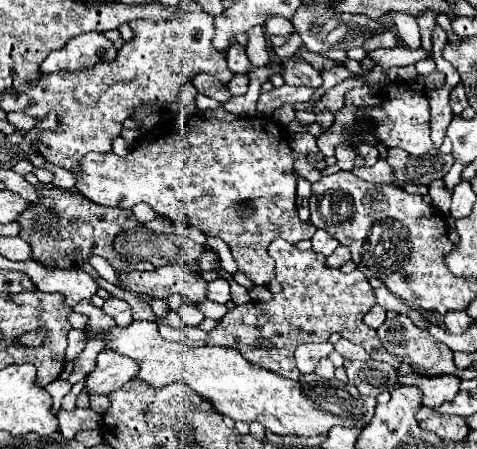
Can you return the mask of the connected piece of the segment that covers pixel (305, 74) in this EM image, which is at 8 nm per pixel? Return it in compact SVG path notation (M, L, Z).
M290 58L284 60L284 80L286 84L292 86L310 86L310 88L318 88L322 84L322 76L316 68L312 68L308 62L300 60L300 58Z

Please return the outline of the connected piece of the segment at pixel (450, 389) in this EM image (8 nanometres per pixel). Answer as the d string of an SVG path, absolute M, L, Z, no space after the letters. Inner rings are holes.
M398 374L400 386L418 386L422 390L422 402L428 408L442 406L444 402L452 402L460 392L460 378L456 374L444 374L438 378L426 378L422 374Z

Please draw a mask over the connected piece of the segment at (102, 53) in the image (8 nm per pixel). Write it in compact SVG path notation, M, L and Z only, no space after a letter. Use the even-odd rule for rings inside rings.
M80 34L72 38L62 50L50 52L40 66L40 72L50 74L58 70L84 70L98 62L112 62L116 58L114 44L104 34Z

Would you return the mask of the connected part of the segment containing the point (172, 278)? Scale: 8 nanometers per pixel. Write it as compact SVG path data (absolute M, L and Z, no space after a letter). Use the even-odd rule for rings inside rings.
M166 264L152 272L116 272L118 288L148 294L150 298L166 300L172 294L188 296L192 302L200 302L206 298L206 282L200 278L198 272L184 270L182 266Z

